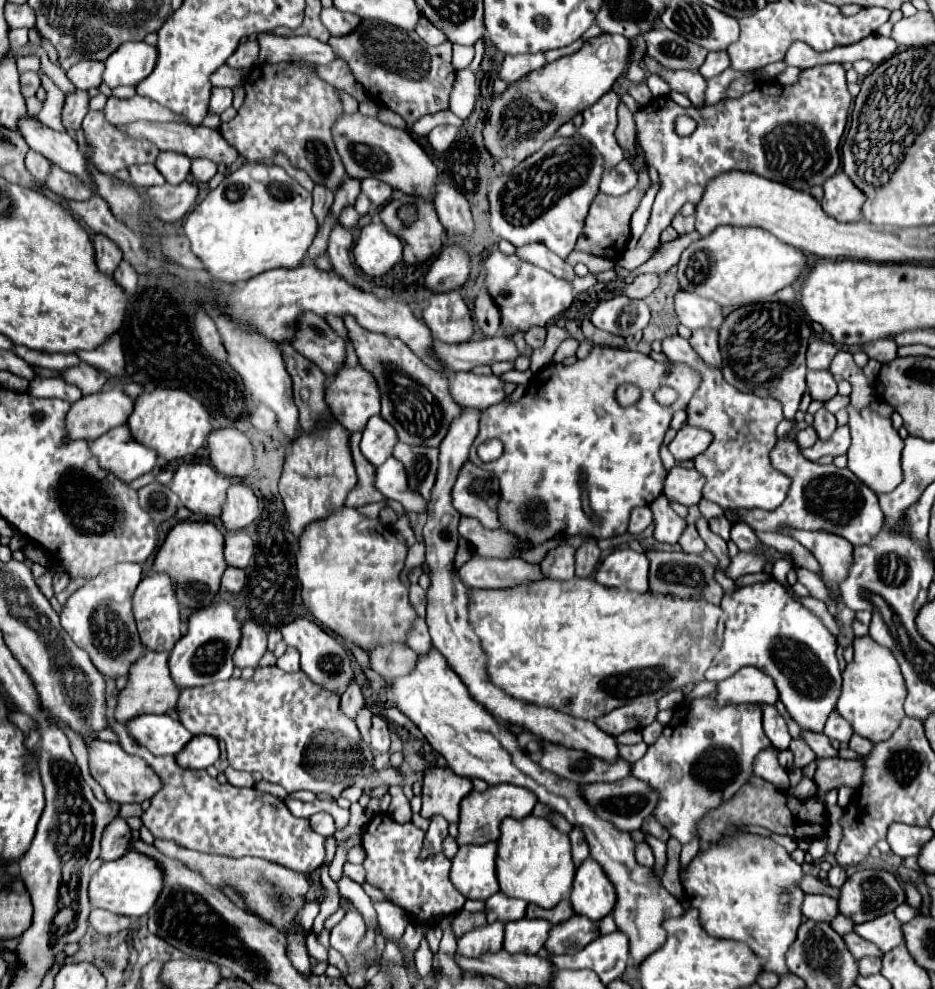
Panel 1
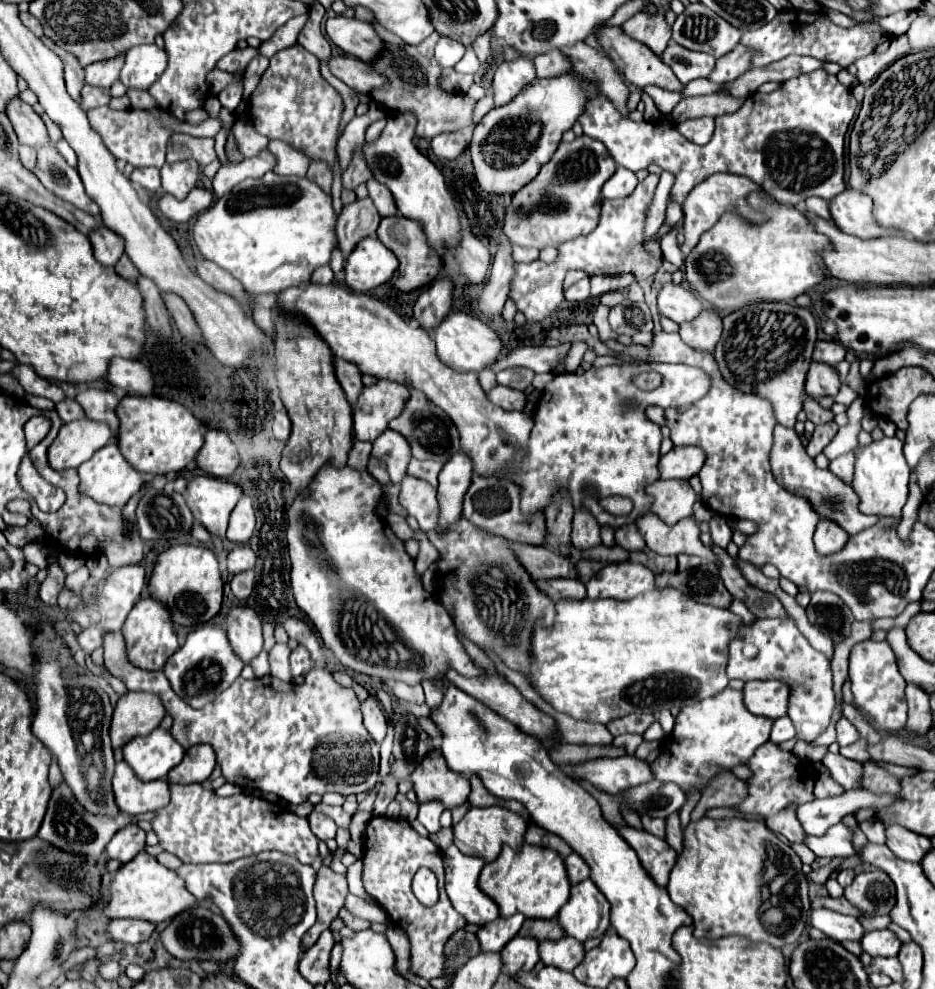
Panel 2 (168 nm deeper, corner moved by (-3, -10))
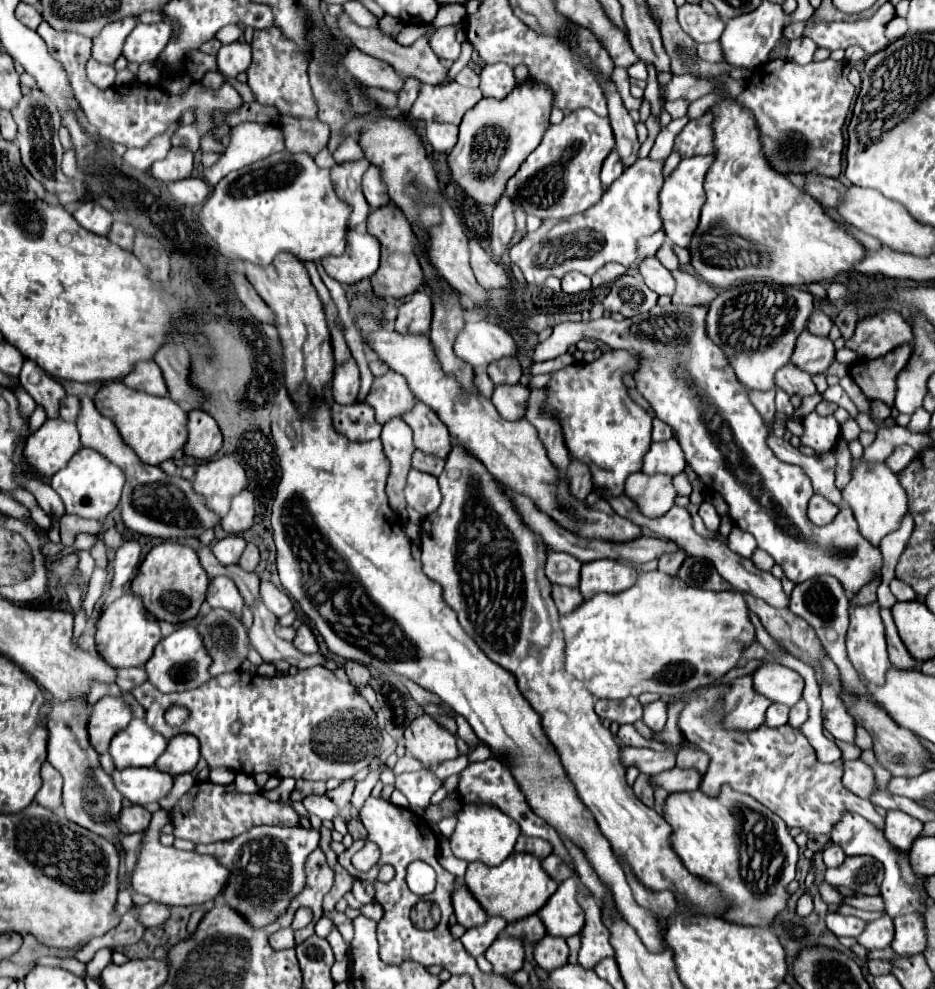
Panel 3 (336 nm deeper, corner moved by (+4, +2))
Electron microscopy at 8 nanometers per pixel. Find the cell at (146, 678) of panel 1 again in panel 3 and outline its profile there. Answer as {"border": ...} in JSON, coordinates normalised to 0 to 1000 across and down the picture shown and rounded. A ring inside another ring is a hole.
{"border":[[[111,704],[107,706],[101,716],[94,730],[94,742],[98,746],[98,754],[105,762],[116,760],[116,752],[120,744],[124,744],[128,738],[133,738],[141,730],[143,722],[137,710],[128,704]]]}

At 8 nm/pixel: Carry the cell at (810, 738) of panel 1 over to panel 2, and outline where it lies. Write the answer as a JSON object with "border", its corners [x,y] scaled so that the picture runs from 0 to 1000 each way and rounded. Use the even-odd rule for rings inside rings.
{"border":[[[884,762],[880,766],[880,772],[889,779],[889,785],[893,791],[897,791],[904,799],[917,799],[921,797],[921,785],[923,785],[923,772],[908,768],[899,762]]]}

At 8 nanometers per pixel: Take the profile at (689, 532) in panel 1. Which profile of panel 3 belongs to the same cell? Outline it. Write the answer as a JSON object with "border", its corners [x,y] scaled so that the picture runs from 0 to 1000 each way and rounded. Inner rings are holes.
{"border":[[[727,556],[725,558],[719,558],[719,560],[708,560],[706,566],[704,566],[704,576],[721,582],[725,578],[727,570],[732,568],[732,564],[734,564],[734,560],[727,558]]]}

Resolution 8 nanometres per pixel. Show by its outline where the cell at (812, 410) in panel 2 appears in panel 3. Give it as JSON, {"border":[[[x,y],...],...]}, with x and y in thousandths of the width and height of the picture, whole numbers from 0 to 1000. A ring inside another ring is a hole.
{"border":[[[849,368],[845,370],[839,370],[836,374],[830,376],[830,390],[836,392],[841,398],[845,400],[868,400],[873,398],[873,392],[871,392],[871,386],[868,386],[868,380],[866,378],[860,378],[856,372],[851,372]]]}

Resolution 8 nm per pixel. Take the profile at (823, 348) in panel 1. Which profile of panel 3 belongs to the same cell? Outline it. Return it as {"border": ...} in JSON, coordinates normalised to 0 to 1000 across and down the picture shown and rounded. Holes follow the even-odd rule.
{"border":[[[871,313],[868,320],[866,320],[866,324],[864,324],[864,334],[868,338],[873,338],[873,340],[886,340],[888,332],[890,332],[890,324],[881,315]]]}

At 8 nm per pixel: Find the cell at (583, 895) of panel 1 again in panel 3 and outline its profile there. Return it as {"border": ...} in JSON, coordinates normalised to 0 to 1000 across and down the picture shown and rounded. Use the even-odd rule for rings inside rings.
{"border":[[[612,886],[612,888],[603,890],[597,896],[597,900],[588,906],[588,910],[575,922],[586,944],[603,946],[603,948],[620,944],[620,940],[625,938],[625,932],[627,932],[627,924],[618,912],[620,902],[631,904],[631,900],[622,894],[622,890]]]}

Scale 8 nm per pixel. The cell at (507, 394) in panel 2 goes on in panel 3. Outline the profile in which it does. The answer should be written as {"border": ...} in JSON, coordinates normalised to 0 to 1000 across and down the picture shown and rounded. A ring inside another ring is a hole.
{"border":[[[558,388],[552,390],[528,390],[526,406],[530,415],[535,417],[537,423],[541,425],[554,425],[560,421],[563,404],[565,404],[567,394]]]}

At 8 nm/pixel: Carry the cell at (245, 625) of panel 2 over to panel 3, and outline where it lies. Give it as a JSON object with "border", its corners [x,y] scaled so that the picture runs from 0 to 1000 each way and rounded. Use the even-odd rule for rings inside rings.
{"border":[[[231,582],[231,584],[227,584],[227,588],[222,593],[220,609],[227,615],[240,615],[240,617],[248,619],[252,625],[259,625],[261,607],[259,607],[252,590],[244,582]]]}

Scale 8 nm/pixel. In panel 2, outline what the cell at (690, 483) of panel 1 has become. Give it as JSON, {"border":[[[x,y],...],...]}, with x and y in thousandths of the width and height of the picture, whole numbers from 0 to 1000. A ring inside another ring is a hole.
{"border":[[[703,485],[703,487],[694,489],[690,497],[698,504],[694,518],[703,520],[711,530],[724,530],[728,524],[735,524],[741,520],[741,510],[743,510],[745,502],[735,485]]]}

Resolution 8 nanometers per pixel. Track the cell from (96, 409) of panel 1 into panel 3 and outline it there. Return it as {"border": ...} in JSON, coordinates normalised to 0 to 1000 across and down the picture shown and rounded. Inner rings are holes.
{"border":[[[49,425],[28,447],[26,461],[39,479],[56,483],[88,453],[79,427]]]}

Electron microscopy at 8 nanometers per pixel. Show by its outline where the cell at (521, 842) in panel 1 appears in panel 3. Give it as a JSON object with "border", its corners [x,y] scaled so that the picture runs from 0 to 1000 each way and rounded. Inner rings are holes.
{"border":[[[552,861],[543,866],[535,876],[526,878],[516,872],[503,872],[496,890],[503,902],[520,920],[520,924],[537,926],[541,928],[541,932],[550,932],[565,924],[573,924],[597,898],[597,892],[593,892],[593,888],[580,878],[580,870],[565,861]]]}

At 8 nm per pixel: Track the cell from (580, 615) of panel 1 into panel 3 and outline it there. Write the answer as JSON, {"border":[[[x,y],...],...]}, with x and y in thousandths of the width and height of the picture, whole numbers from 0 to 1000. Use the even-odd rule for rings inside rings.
{"border":[[[704,576],[684,580],[680,590],[667,599],[637,601],[625,607],[616,617],[599,623],[599,633],[605,649],[605,679],[625,690],[625,696],[637,708],[667,708],[697,700],[710,710],[717,710],[721,704],[774,684],[789,671],[791,659],[809,645],[794,601],[740,595],[727,588],[727,584]]]}

